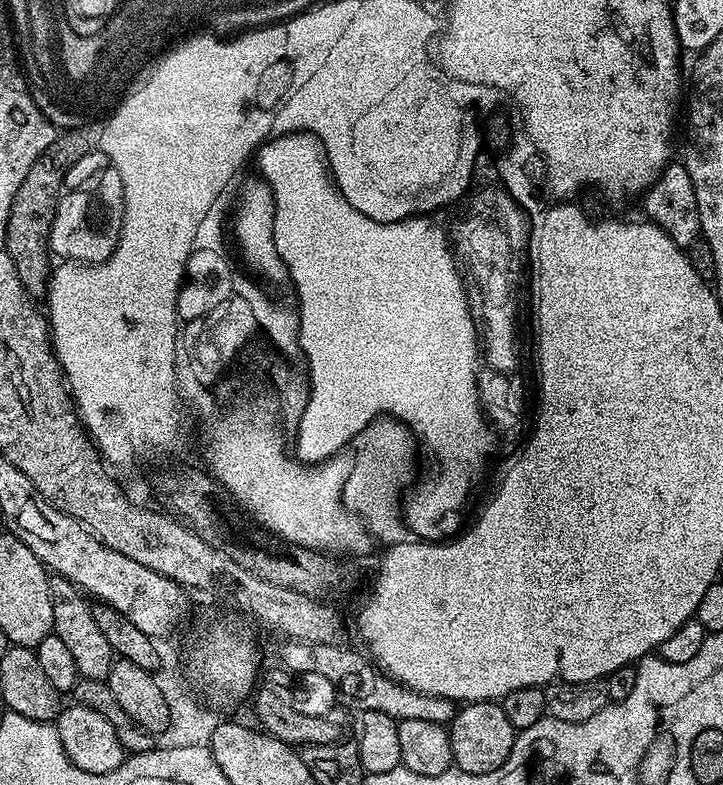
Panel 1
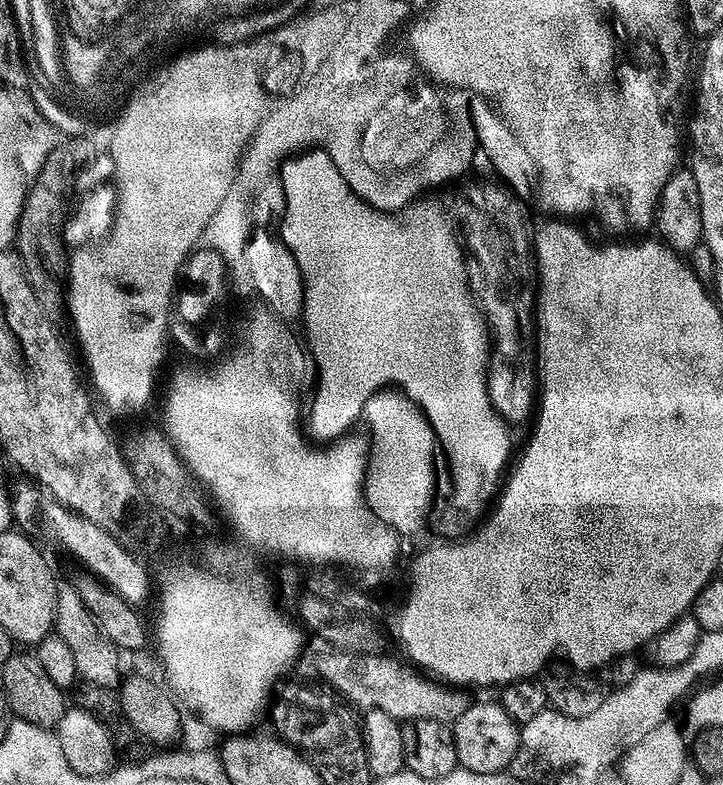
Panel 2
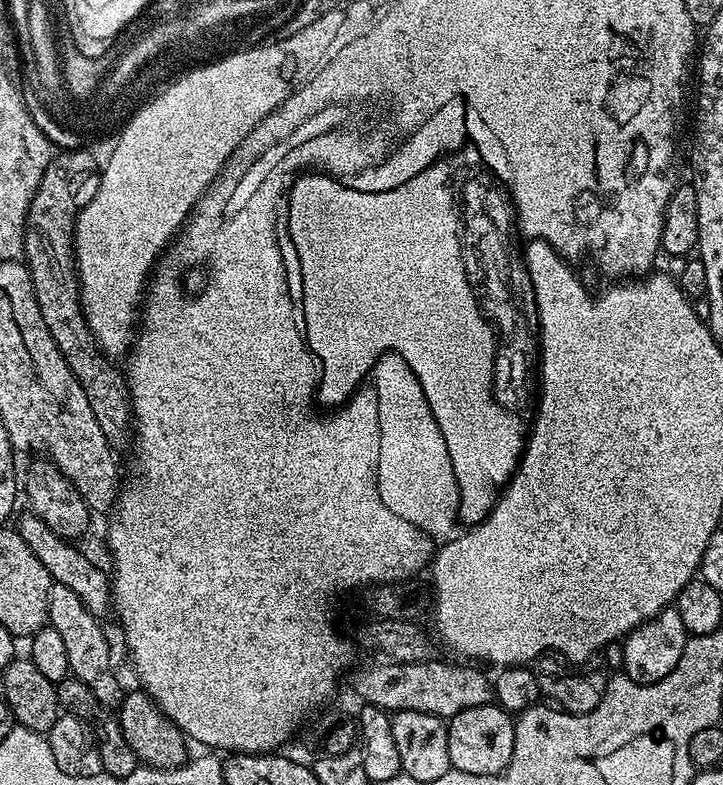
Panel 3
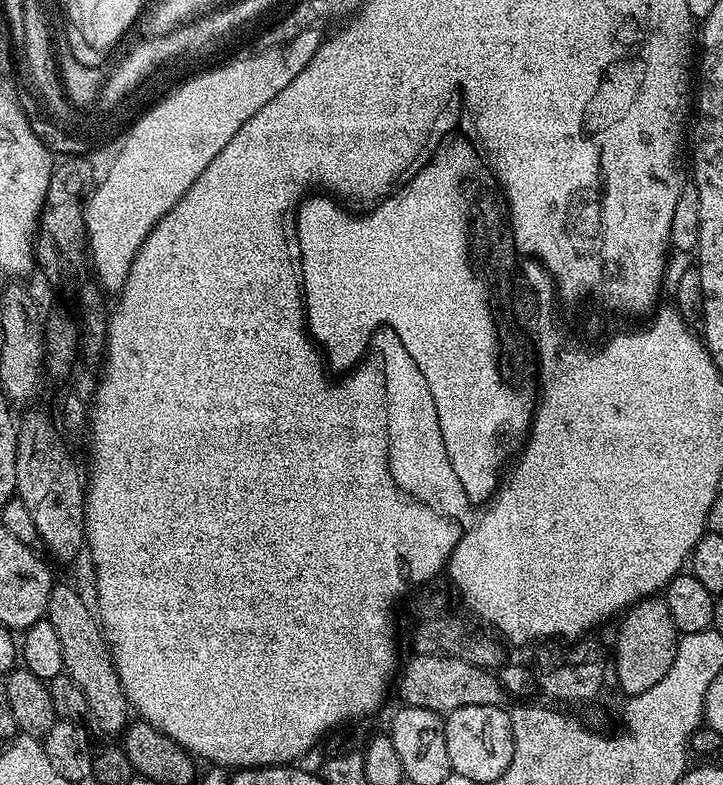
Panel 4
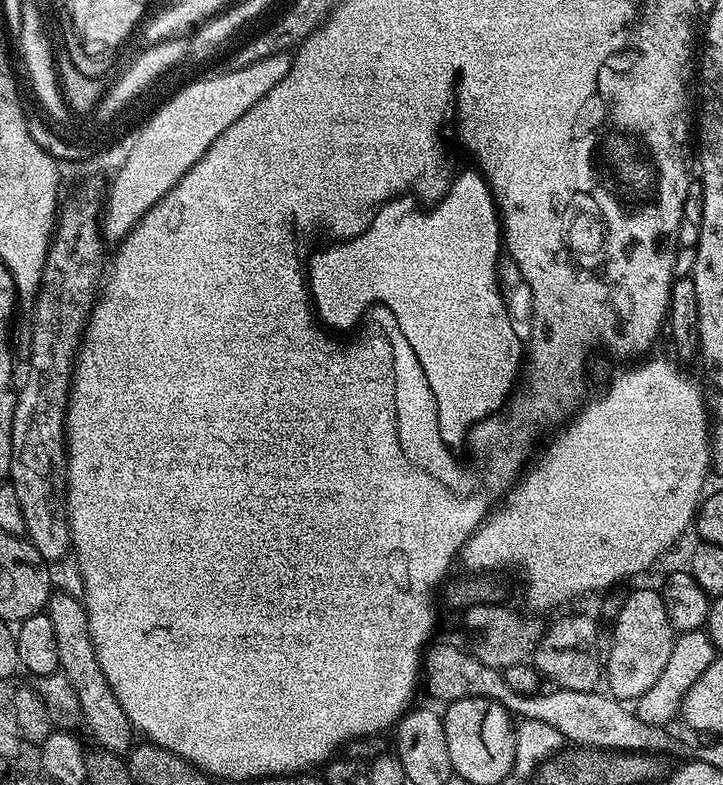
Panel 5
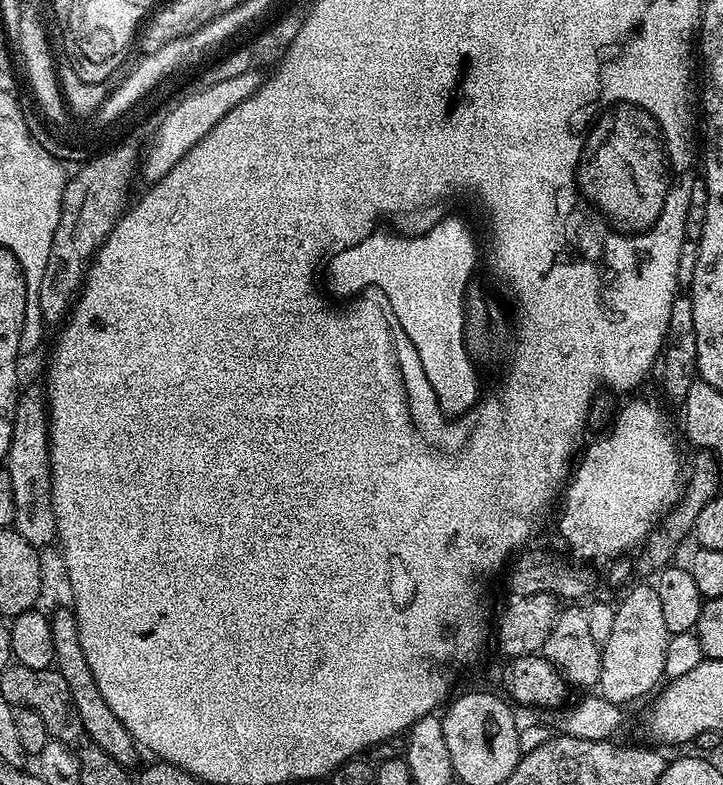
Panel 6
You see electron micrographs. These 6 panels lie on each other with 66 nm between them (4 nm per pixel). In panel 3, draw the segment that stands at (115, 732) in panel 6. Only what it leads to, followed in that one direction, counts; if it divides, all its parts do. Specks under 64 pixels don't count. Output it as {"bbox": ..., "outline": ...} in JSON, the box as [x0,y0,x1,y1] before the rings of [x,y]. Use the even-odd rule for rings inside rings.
{"bbox":[48,583,125,709],"outline":[[[52,583],[48,595],[48,624],[58,630],[58,634],[66,642],[66,655],[70,657],[69,673],[81,680],[98,698],[101,709],[115,709],[124,699],[125,689],[120,689],[120,680],[112,669],[112,648],[108,645],[108,636],[99,619],[92,616],[78,594],[69,587]]]}

